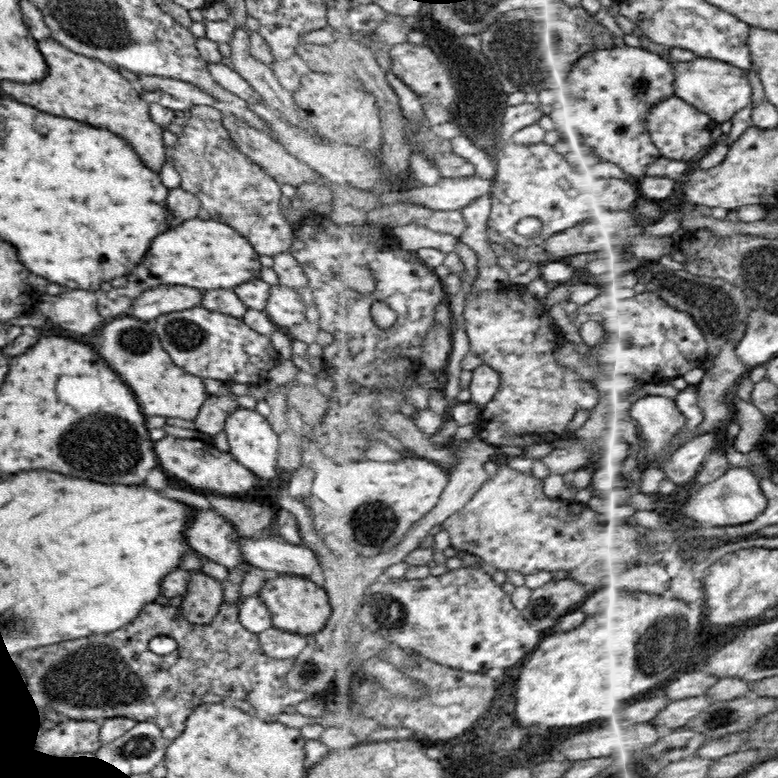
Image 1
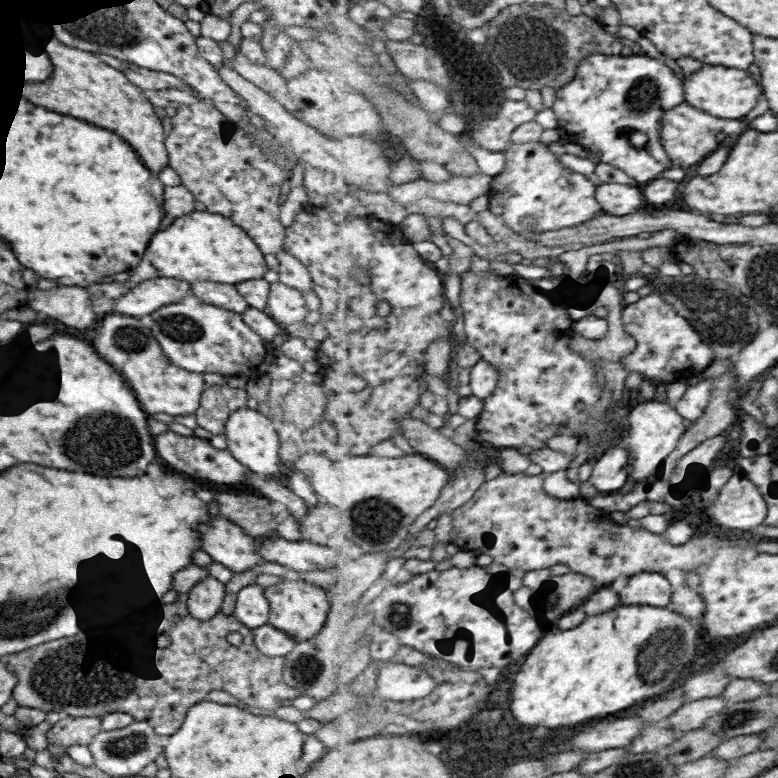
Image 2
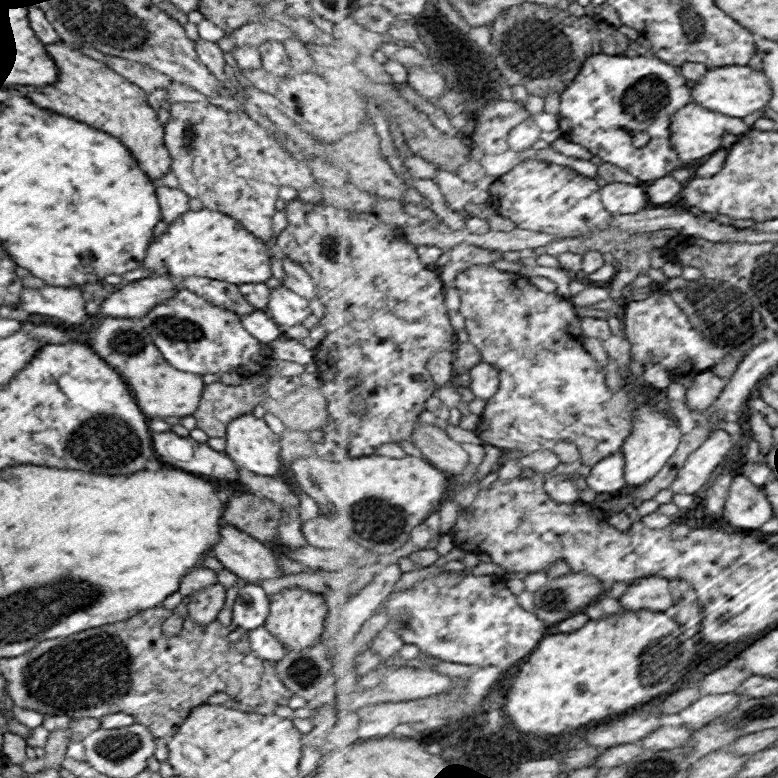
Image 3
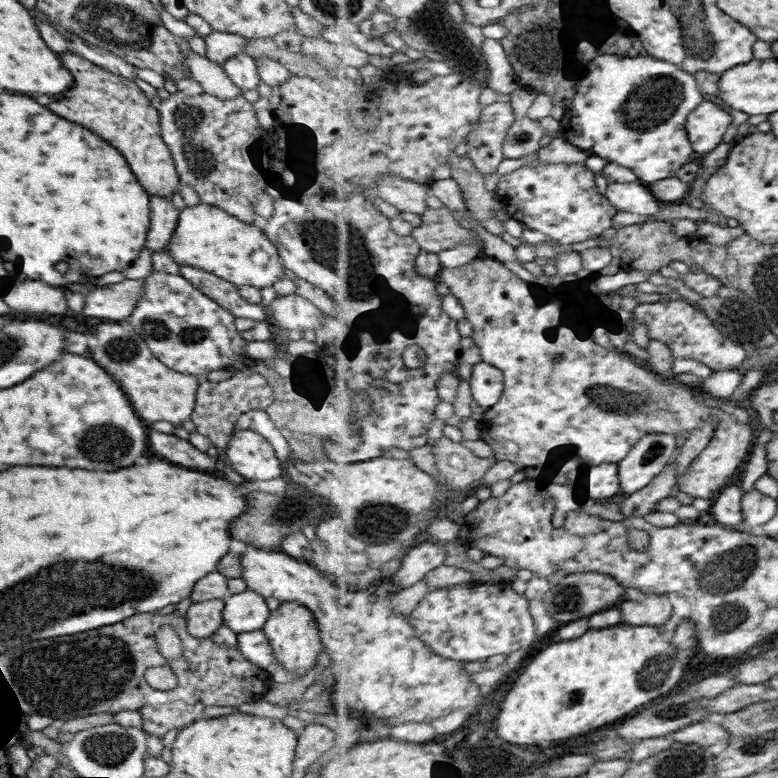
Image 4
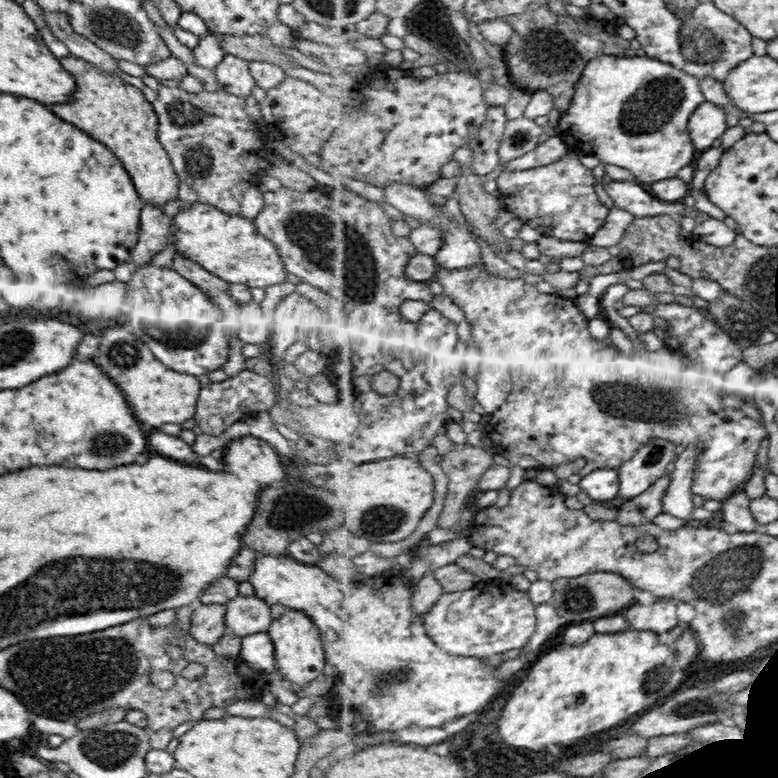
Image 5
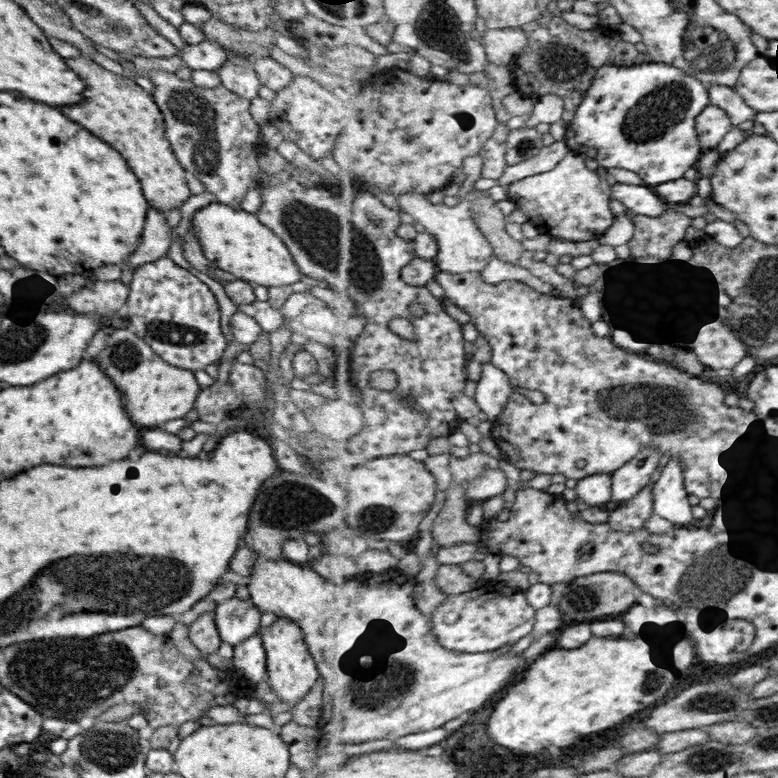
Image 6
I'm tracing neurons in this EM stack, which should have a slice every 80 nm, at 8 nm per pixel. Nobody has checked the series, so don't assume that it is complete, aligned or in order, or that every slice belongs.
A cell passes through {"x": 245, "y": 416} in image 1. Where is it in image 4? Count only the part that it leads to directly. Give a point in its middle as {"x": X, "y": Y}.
{"x": 251, "y": 457}

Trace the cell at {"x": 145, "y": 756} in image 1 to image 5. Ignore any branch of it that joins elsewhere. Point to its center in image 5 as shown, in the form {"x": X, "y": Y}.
{"x": 114, "y": 754}

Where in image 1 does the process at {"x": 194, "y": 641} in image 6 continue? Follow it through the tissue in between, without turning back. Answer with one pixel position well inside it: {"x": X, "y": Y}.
{"x": 201, "y": 602}

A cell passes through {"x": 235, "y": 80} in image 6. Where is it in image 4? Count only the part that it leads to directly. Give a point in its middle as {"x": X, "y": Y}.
{"x": 240, "y": 69}

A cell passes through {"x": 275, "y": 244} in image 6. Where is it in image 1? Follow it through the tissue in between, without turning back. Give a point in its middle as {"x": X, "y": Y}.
{"x": 201, "y": 254}

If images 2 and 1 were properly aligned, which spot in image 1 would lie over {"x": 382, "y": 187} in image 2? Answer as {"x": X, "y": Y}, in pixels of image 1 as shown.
{"x": 383, "y": 192}

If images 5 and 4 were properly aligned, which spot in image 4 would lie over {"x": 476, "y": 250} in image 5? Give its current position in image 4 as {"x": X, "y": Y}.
{"x": 480, "y": 250}

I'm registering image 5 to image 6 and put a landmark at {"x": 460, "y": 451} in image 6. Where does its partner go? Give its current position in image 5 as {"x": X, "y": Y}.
{"x": 458, "y": 448}

